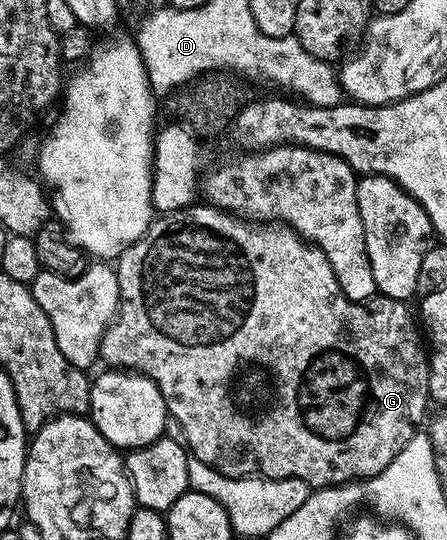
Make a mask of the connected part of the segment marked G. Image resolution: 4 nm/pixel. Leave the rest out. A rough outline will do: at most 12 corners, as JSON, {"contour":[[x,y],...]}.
{"contour":[[204,206],[115,261],[99,359],[189,453],[315,490],[425,423],[413,309]]}

